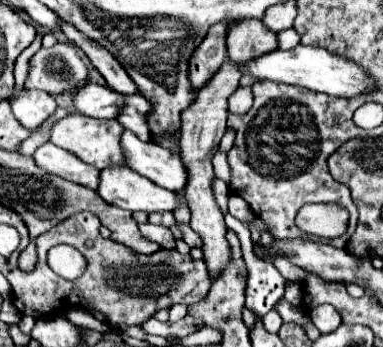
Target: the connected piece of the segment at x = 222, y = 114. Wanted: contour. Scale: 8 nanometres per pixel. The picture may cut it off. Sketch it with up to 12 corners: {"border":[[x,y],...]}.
{"border":[[223,62],[181,114],[185,198],[213,280],[227,226],[211,158],[227,130],[239,66]]}

